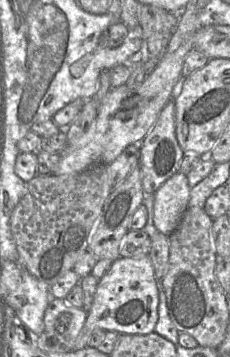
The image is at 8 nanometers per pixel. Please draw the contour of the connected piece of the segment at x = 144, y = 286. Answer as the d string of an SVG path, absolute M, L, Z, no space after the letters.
M148 256L120 257L99 279L85 328L115 331L121 335L146 335L154 332L158 320L159 294L152 262Z

